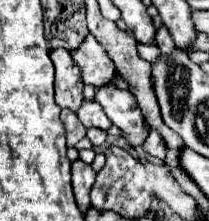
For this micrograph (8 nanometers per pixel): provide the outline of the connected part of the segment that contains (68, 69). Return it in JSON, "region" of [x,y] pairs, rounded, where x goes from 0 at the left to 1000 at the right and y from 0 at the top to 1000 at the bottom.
{"region":[[[254,222],[244,276],[263,294],[263,466],[282,484],[368,502],[397,457],[397,367],[378,303],[349,285],[321,222]]]}

